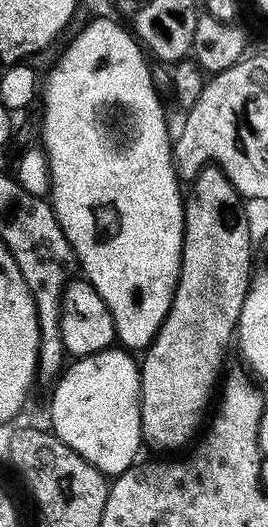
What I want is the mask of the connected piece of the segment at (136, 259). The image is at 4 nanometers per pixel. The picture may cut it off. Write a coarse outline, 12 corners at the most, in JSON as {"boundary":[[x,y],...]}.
{"boundary":[[94,17],[39,90],[51,205],[130,352],[185,203],[141,42]]}

